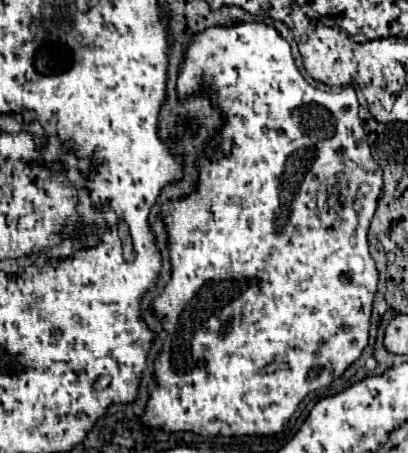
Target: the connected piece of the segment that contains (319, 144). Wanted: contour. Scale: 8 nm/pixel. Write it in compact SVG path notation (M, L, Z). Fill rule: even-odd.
M244 22L230 28L220 28L220 26L208 28L202 34L194 36L194 40L188 46L188 54L182 72L178 76L176 90L178 94L186 96L196 92L204 84L212 90L214 100L226 114L228 122L222 134L218 134L212 142L210 166L202 166L200 186L196 194L190 194L186 200L166 202L162 206L164 210L162 216L170 236L172 280L168 282L164 294L154 300L154 310L164 322L168 340L154 364L156 370L154 376L158 386L150 388L150 400L144 414L144 424L152 428L164 428L168 432L180 432L180 430L198 432L202 436L278 434L298 408L300 400L308 392L328 386L334 378L338 378L362 354L362 350L368 344L370 312L376 294L378 272L368 252L366 234L382 190L382 168L374 162L370 146L366 144L366 134L362 128L362 120L358 116L358 100L352 86L340 92L326 92L310 86L292 60L290 44L272 26ZM310 200L316 200L318 210L308 208Z

